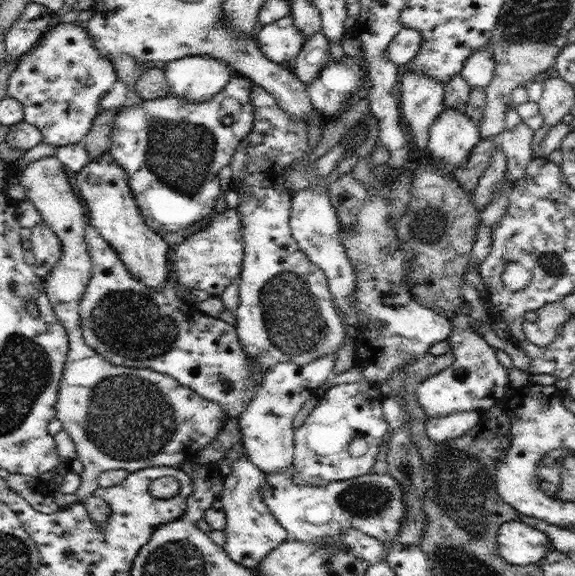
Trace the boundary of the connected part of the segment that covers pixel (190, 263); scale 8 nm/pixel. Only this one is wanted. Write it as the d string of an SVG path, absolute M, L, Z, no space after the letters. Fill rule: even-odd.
M227 208L218 214L212 212L208 217L212 219L202 231L188 235L182 243L174 247L172 260L180 284L191 290L203 290L211 296L220 297L242 270L244 254L242 223L236 209Z

